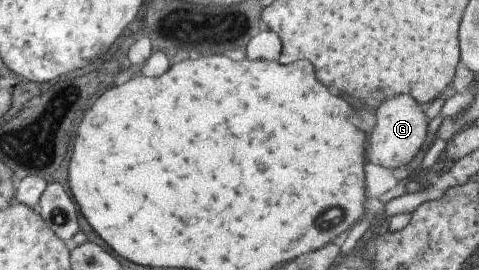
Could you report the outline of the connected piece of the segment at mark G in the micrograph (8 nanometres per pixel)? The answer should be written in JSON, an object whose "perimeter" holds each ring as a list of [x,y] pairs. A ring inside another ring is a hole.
{"perimeter":[[[397,95],[391,99],[383,99],[381,103],[375,103],[375,105],[377,105],[374,115],[375,125],[371,133],[365,133],[364,163],[382,165],[387,169],[395,169],[409,163],[419,151],[419,147],[424,144],[427,125],[429,125],[421,104],[408,95]]]}

